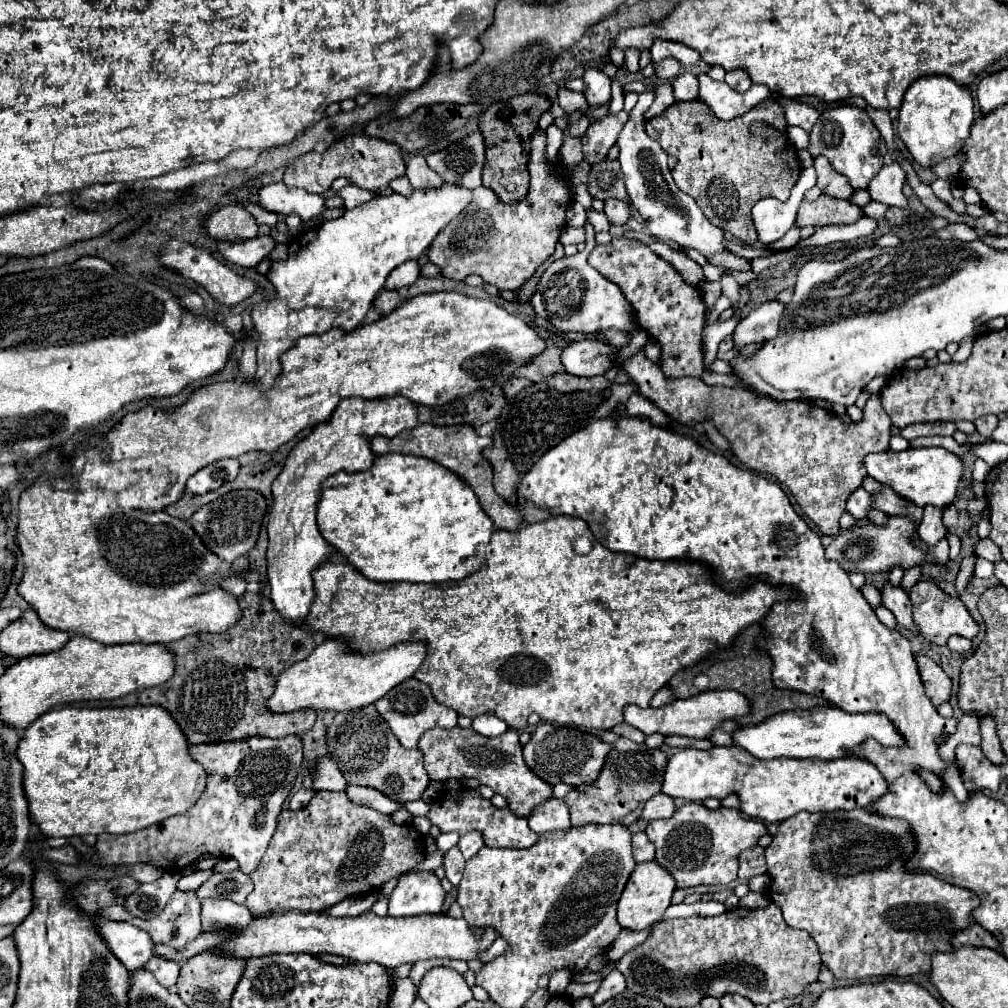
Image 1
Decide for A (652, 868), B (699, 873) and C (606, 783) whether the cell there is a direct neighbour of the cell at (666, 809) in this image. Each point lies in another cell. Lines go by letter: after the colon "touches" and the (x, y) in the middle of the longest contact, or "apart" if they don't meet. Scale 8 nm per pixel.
A: apart
B: touches (663, 818)
C: touches (646, 802)

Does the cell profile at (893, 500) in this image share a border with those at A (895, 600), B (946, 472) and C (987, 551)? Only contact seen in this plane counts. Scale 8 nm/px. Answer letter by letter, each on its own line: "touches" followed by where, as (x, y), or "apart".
A: apart
B: touches (901, 495)
C: apart

